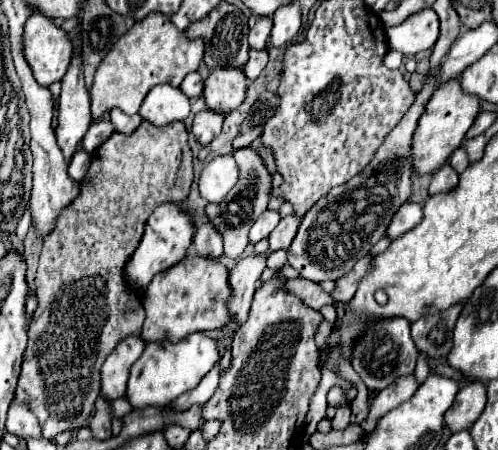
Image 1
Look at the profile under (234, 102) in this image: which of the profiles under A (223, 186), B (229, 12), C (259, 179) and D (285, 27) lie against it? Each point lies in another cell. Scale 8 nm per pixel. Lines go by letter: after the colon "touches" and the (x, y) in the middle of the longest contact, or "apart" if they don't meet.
A: apart
B: touches (227, 67)
C: apart
D: apart

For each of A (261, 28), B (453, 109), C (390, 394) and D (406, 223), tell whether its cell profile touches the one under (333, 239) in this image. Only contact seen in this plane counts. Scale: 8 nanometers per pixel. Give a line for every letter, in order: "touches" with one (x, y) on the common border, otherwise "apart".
A: apart
B: touches (414, 132)
C: apart
D: touches (393, 216)

